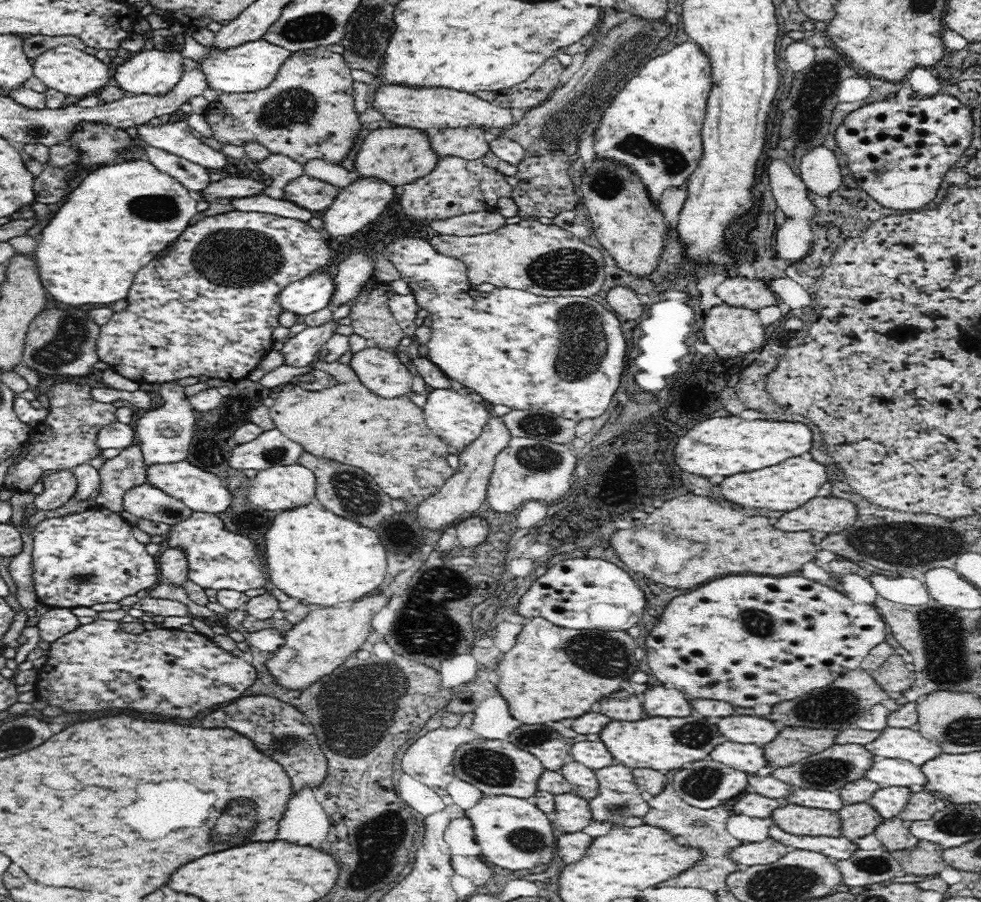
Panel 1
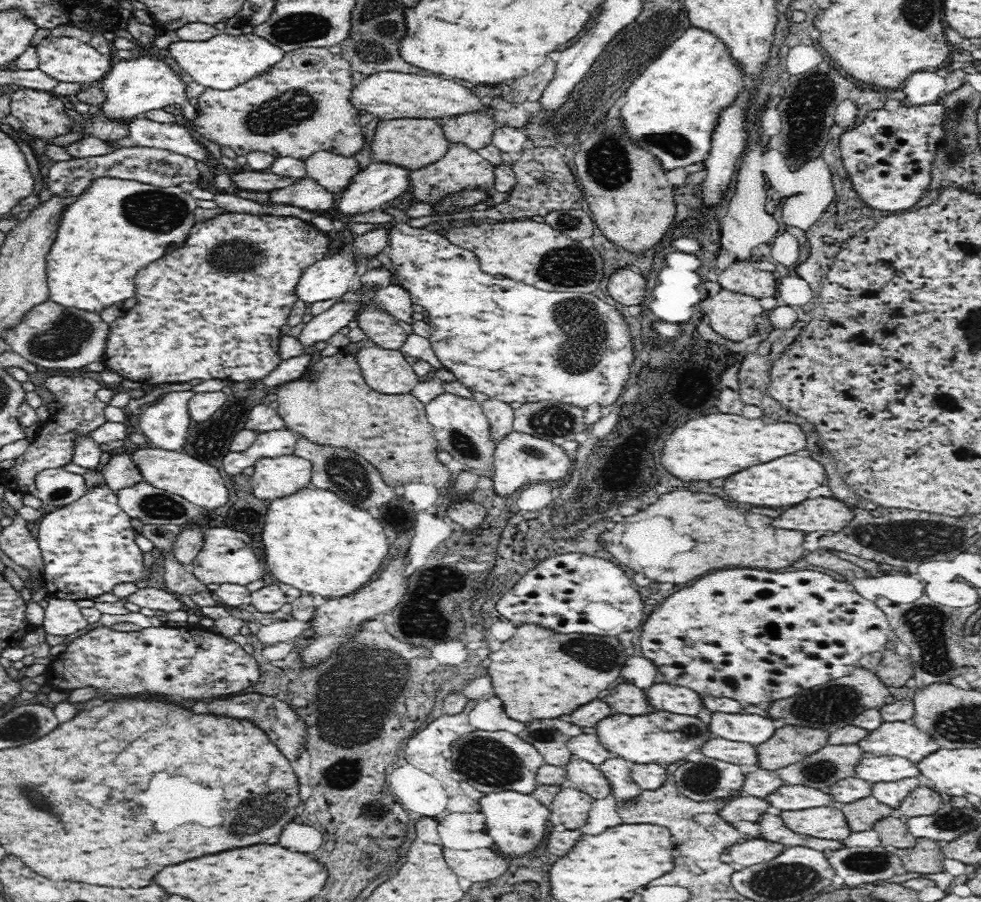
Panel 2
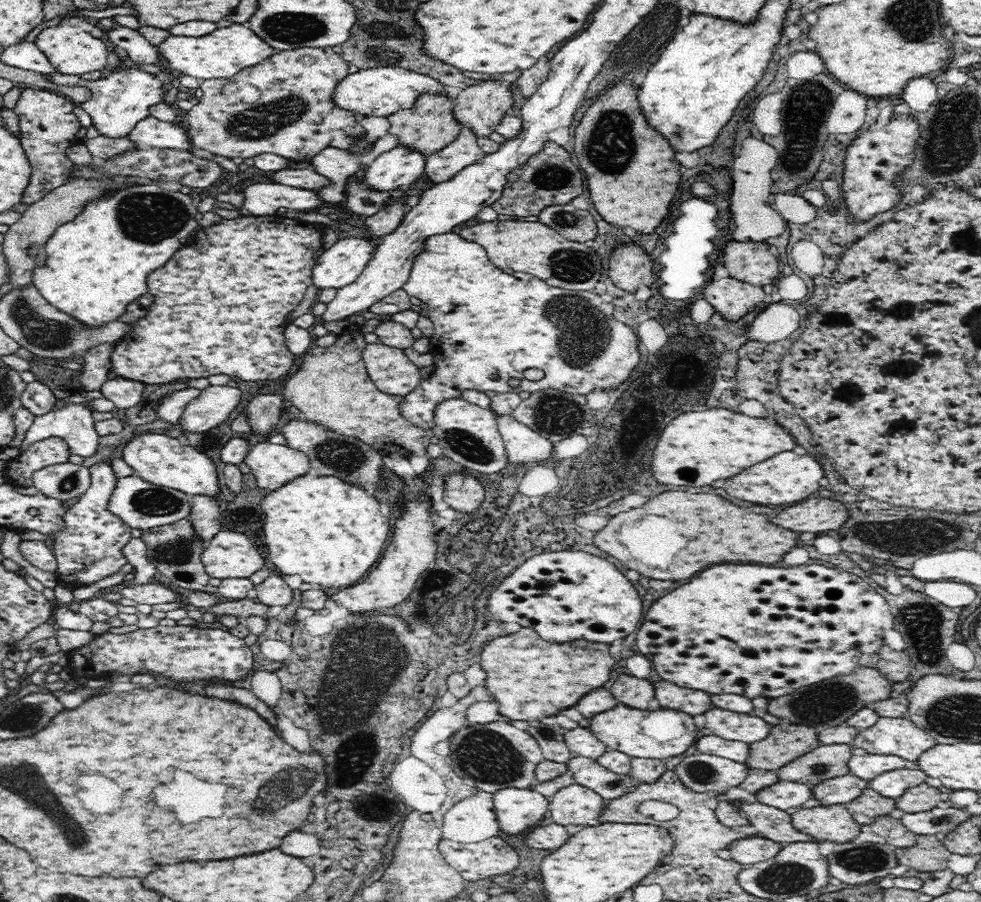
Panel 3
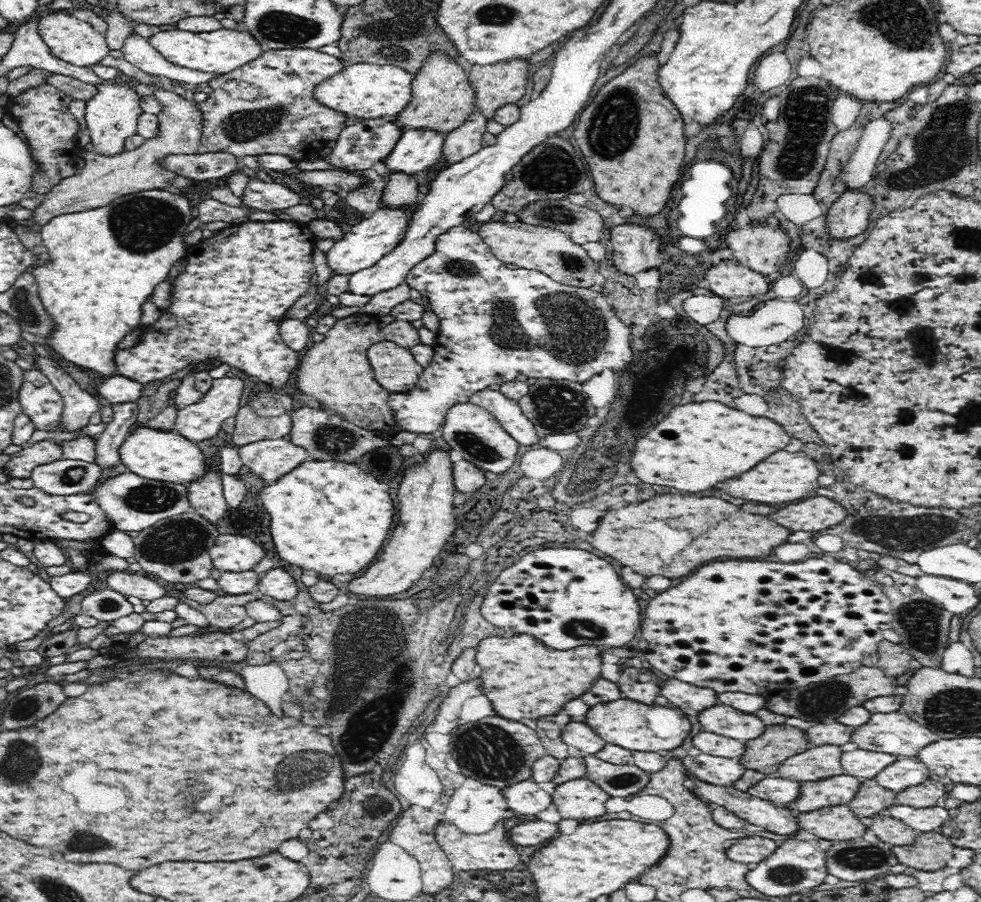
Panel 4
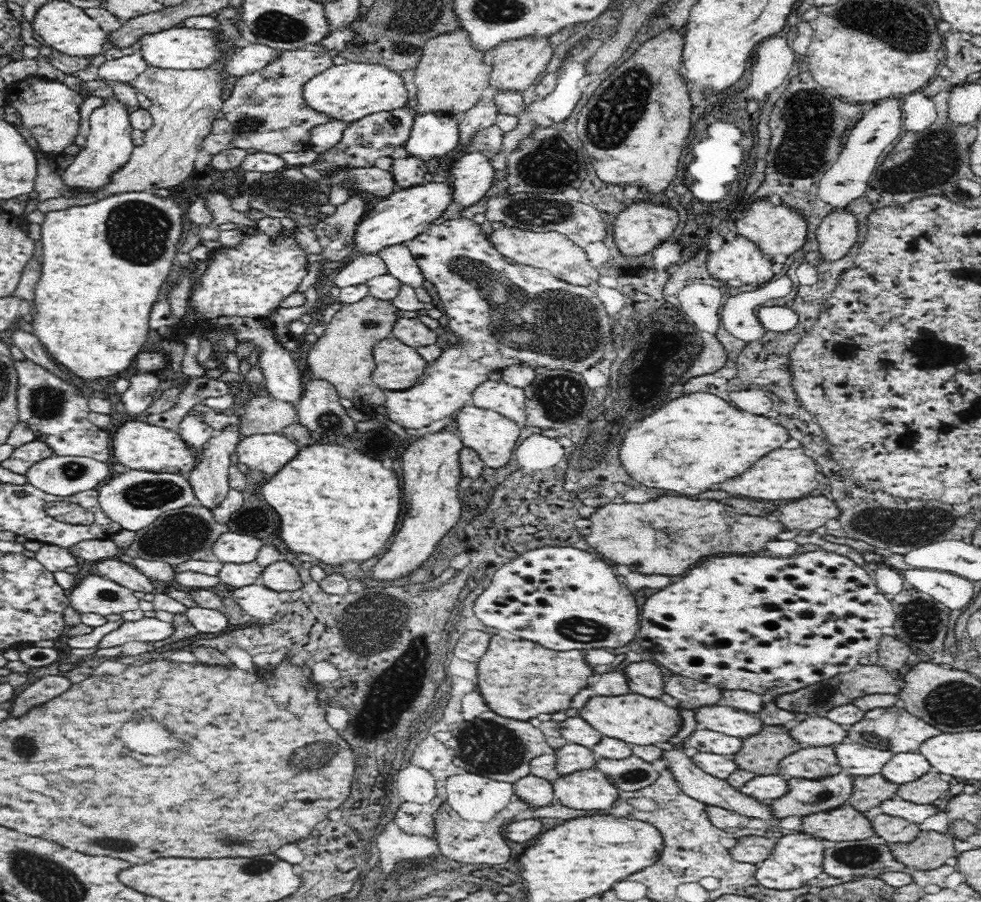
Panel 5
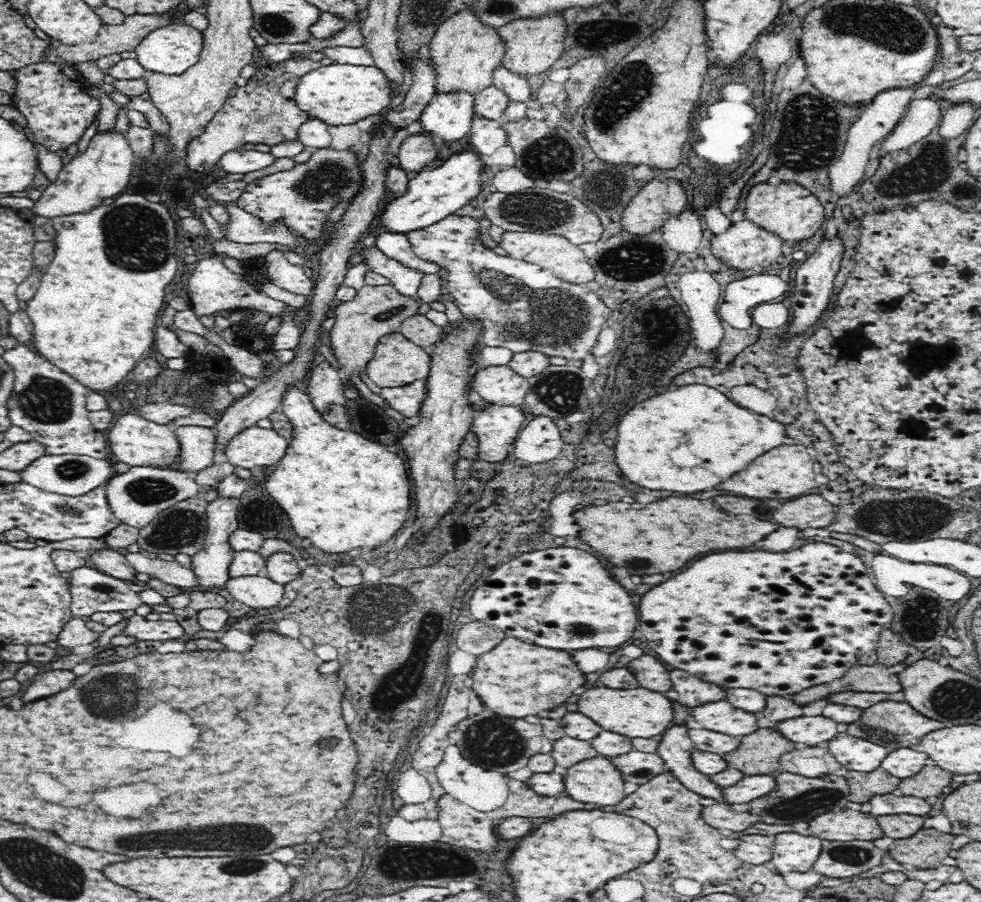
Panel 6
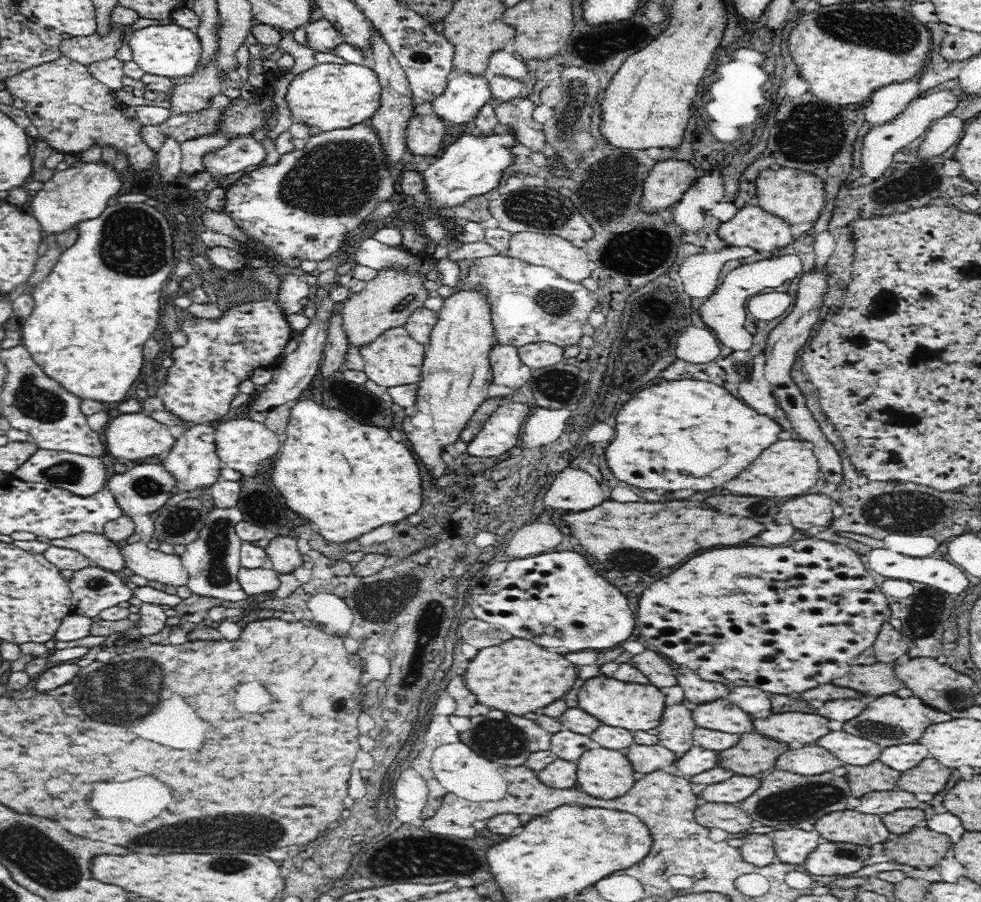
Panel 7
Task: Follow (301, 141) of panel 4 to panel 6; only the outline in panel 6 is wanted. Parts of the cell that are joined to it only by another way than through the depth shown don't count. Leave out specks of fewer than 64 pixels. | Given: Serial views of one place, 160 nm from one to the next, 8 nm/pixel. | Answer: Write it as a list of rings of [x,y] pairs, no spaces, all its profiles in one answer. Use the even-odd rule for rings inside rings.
[[[294,57],[256,69],[247,84],[236,88],[236,95],[228,97],[202,132],[188,142],[184,154],[185,164],[196,172],[202,172],[204,168],[214,166],[226,152],[241,148],[244,144],[276,146],[282,142],[298,140],[298,128],[308,122],[311,116],[296,104],[296,86],[301,76],[320,66],[320,61]]]

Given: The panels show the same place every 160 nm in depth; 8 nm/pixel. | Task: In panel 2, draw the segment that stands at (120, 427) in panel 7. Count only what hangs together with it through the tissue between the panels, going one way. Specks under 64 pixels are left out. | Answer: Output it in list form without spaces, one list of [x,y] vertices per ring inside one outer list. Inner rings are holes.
[[[151,445],[136,449],[131,455],[132,462],[136,463],[136,467],[140,469],[143,481],[156,488],[181,496],[188,502],[197,504],[202,508],[206,508],[206,510],[220,508],[228,502],[228,492],[226,492],[224,482],[222,482],[215,466],[196,460],[196,458],[186,453],[154,448]]]

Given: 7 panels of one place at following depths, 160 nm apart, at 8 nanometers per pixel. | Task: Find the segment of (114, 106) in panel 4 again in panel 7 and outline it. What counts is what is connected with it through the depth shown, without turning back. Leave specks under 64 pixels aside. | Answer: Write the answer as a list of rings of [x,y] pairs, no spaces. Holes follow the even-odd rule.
[[[76,162],[65,170],[53,174],[32,200],[32,217],[41,225],[45,237],[59,235],[76,228],[86,220],[94,220],[104,213],[110,198],[121,191],[119,175],[111,165]]]

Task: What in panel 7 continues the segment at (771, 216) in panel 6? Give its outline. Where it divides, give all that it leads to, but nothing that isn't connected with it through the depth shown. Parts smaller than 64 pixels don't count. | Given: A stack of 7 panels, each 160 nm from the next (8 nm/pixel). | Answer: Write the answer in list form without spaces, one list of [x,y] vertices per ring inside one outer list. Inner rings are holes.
[[[780,168],[780,170],[764,170],[758,176],[756,182],[756,195],[758,196],[758,206],[764,211],[780,217],[791,226],[804,224],[804,222],[814,223],[818,217],[824,214],[825,196],[824,184],[820,178],[812,176],[806,169]]]

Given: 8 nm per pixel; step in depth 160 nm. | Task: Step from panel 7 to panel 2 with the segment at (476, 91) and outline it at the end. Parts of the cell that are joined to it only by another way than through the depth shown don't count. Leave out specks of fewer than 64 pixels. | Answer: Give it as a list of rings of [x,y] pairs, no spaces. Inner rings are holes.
[[[372,162],[366,168],[362,169],[342,192],[338,200],[338,210],[336,215],[340,218],[352,217],[358,214],[366,214],[373,210],[378,210],[386,203],[398,198],[403,192],[406,192],[409,184],[410,170],[388,164],[387,162]]]

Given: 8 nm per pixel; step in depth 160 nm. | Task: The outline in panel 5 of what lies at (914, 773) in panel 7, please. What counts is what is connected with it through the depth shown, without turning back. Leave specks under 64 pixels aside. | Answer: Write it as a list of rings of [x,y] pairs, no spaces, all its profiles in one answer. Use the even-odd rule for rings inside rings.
[[[931,770],[914,782],[899,785],[897,798],[914,804],[932,804],[934,800],[945,797],[950,784],[940,777],[940,773]]]

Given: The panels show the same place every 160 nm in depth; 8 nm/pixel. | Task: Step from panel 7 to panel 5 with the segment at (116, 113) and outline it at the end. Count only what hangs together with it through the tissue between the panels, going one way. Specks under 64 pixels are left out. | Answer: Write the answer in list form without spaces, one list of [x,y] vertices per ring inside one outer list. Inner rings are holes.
[[[40,76],[16,81],[6,88],[5,93],[7,103],[20,113],[22,126],[30,130],[44,154],[62,155],[73,149],[74,138],[78,134],[78,110],[82,95],[62,81],[50,81]]]

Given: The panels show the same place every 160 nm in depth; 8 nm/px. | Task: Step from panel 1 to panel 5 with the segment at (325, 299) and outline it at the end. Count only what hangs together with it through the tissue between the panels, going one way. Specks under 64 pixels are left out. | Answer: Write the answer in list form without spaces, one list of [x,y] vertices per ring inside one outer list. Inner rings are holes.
[[[436,182],[436,184],[422,183],[413,185],[412,188],[399,189],[383,198],[380,203],[368,210],[362,222],[356,226],[356,254],[378,255],[382,248],[406,243],[423,234],[448,210],[454,195],[455,190],[450,188],[450,182]]]

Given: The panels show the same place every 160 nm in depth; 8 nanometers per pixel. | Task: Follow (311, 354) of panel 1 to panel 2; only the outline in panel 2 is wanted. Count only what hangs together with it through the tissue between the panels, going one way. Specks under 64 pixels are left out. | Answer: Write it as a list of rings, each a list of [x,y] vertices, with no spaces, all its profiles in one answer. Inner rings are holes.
[[[336,302],[332,308],[326,312],[313,316],[300,332],[298,341],[306,348],[314,346],[318,342],[327,342],[334,334],[340,333],[340,329],[348,326],[348,322],[359,314],[359,310],[364,306],[363,303],[341,303]]]

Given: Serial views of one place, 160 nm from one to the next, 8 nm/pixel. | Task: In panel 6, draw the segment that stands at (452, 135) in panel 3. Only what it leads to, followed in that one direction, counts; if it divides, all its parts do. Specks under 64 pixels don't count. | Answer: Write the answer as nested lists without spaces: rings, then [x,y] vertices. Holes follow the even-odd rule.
[[[471,7],[454,12],[440,24],[429,45],[435,63],[435,87],[440,94],[459,90],[477,95],[493,84],[493,70],[501,65],[506,52],[497,29],[488,28]]]

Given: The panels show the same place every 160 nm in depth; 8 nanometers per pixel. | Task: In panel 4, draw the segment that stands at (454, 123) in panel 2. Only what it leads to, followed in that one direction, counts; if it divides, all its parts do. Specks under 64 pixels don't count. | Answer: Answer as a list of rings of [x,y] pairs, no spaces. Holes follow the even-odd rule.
[[[523,57],[516,60],[504,60],[498,64],[474,64],[469,73],[471,84],[475,87],[475,108],[485,116],[487,120],[494,118],[494,112],[500,106],[517,103],[526,92],[528,82],[528,62]]]

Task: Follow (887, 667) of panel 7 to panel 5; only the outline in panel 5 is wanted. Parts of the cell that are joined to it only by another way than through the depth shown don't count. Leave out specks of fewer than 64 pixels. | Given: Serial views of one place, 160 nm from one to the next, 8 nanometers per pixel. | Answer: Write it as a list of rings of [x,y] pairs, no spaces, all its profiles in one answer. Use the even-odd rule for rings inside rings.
[[[882,663],[879,665],[857,664],[851,672],[834,676],[823,682],[816,682],[816,684],[796,690],[796,692],[777,696],[773,700],[778,705],[778,709],[792,713],[805,713],[810,717],[826,718],[827,713],[830,713],[834,708],[851,704],[861,696],[870,694],[894,694],[898,696],[901,692],[900,686],[898,686],[900,682],[896,682],[897,678],[893,678],[890,673]]]

